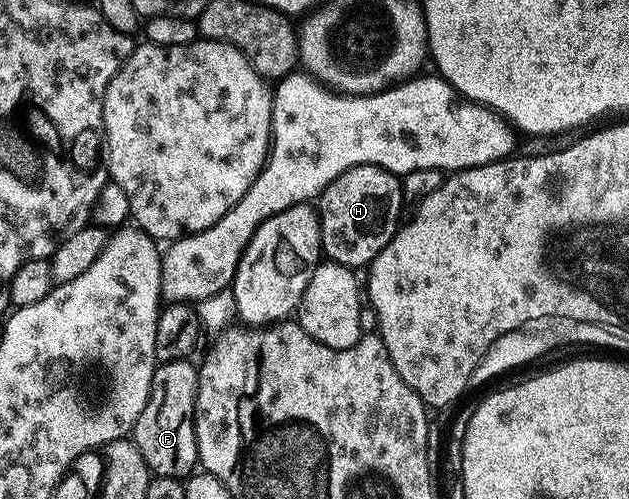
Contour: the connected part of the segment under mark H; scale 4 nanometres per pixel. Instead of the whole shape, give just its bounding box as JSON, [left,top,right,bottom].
[317,165,402,269]

